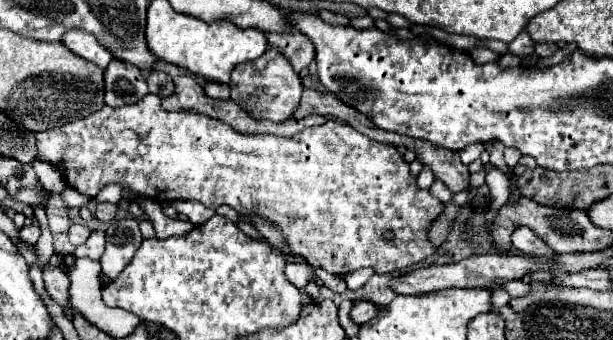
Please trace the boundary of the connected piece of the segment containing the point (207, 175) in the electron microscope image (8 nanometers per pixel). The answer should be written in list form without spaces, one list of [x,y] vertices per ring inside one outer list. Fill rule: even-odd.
[[[148,94],[138,104],[130,104],[130,106],[122,106],[122,108],[104,106],[100,112],[94,112],[94,114],[82,118],[82,120],[70,122],[62,128],[38,132],[36,134],[36,144],[38,144],[40,154],[44,156],[42,160],[56,166],[56,170],[64,176],[64,180],[68,180],[68,186],[76,188],[78,192],[82,192],[90,198],[94,198],[106,184],[122,182],[122,184],[130,186],[134,194],[146,196],[150,200],[156,198],[158,202],[160,200],[162,202],[168,202],[168,200],[196,200],[196,202],[202,202],[208,208],[218,208],[218,206],[226,204],[242,216],[258,214],[258,216],[264,216],[264,218],[272,220],[276,226],[282,228],[282,234],[286,236],[288,246],[292,248],[292,252],[302,256],[310,266],[324,268],[326,272],[330,272],[334,276],[344,276],[344,274],[354,272],[358,268],[374,268],[378,274],[390,274],[394,270],[414,266],[414,264],[426,260],[428,256],[432,256],[436,252],[436,246],[432,246],[432,242],[428,240],[428,226],[432,226],[432,222],[442,214],[444,204],[438,198],[434,198],[430,194],[430,190],[420,190],[416,186],[416,178],[410,174],[410,166],[404,160],[404,156],[400,156],[396,146],[374,142],[368,136],[358,134],[352,126],[348,126],[344,122],[338,122],[338,120],[328,120],[320,128],[316,128],[316,126],[304,128],[300,134],[294,134],[292,138],[282,138],[282,136],[270,136],[270,134],[240,134],[240,132],[232,130],[228,124],[224,124],[220,120],[212,120],[208,116],[200,116],[200,114],[194,114],[194,112],[166,112],[166,110],[160,110],[160,108],[162,108],[160,98],[156,94]],[[386,232],[392,232],[394,238],[386,240],[384,238]]]

